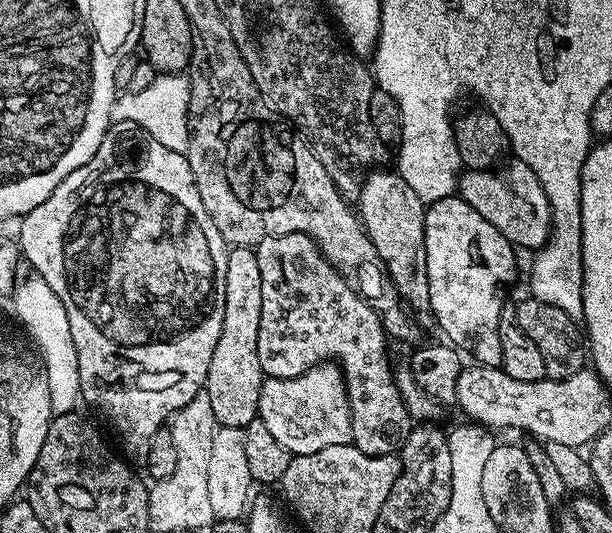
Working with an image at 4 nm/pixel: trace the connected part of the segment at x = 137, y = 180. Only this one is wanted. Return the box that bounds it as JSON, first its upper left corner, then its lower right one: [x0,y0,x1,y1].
[16,121,228,461]

